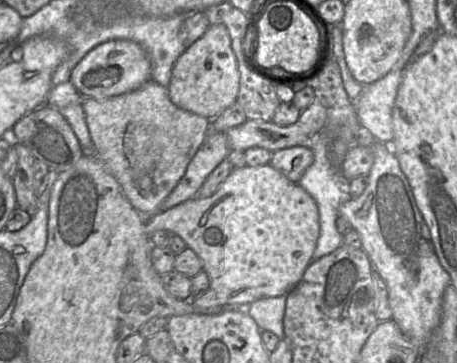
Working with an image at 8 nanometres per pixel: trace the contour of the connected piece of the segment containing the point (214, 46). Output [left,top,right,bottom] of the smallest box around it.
[167,24,239,120]

